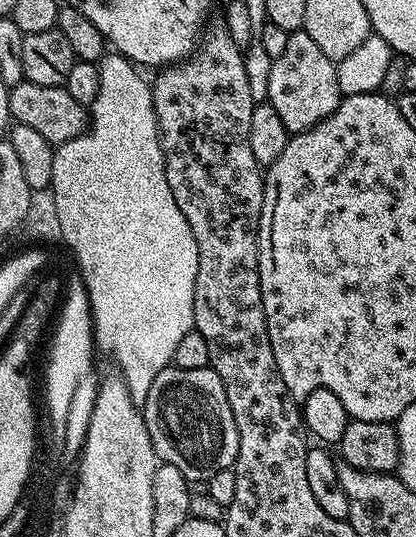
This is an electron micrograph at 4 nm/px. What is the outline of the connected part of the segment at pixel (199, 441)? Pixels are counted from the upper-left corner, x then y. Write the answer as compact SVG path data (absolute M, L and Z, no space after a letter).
M172 364L166 366L151 383L147 400L153 400L157 404L157 416L163 426L167 416L185 458L189 460L189 464L199 468L199 472L187 472L185 479L191 484L208 483L215 472L230 469L236 463L239 432L235 416L231 412L231 404L227 404L223 380L209 366L186 370L180 370Z

